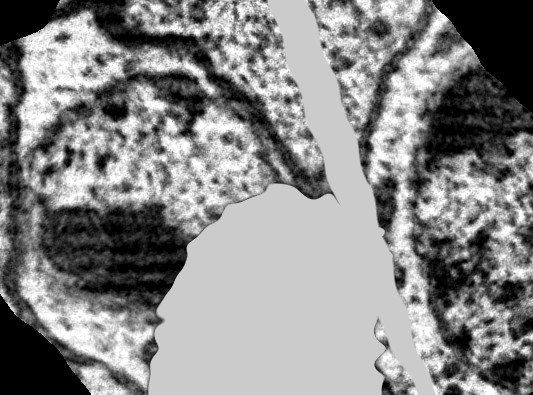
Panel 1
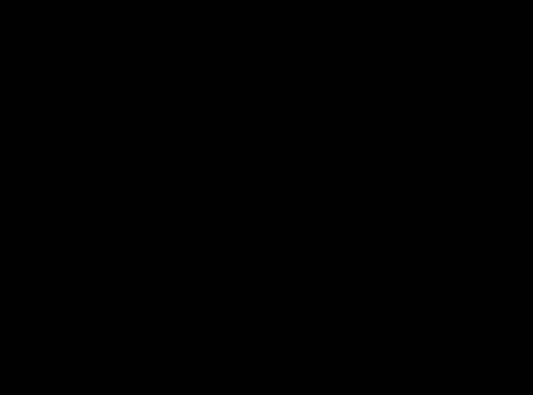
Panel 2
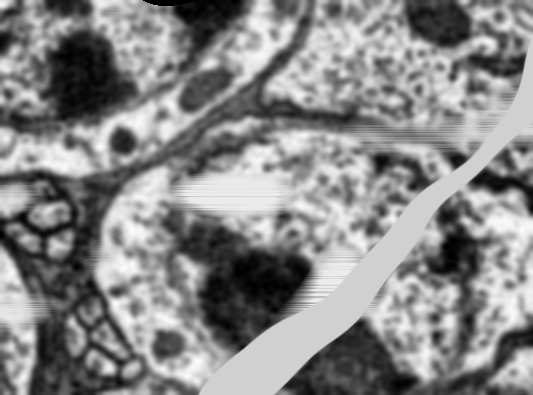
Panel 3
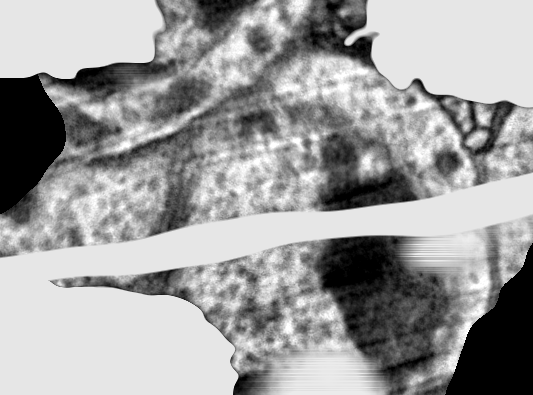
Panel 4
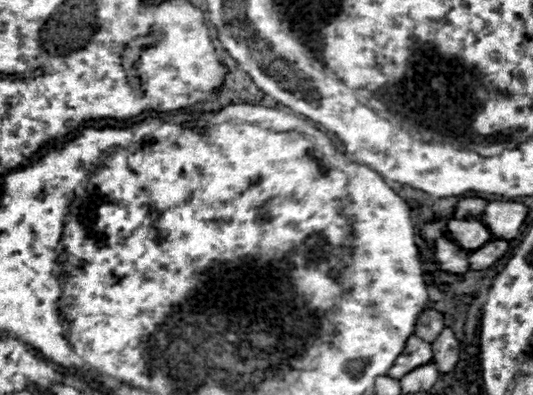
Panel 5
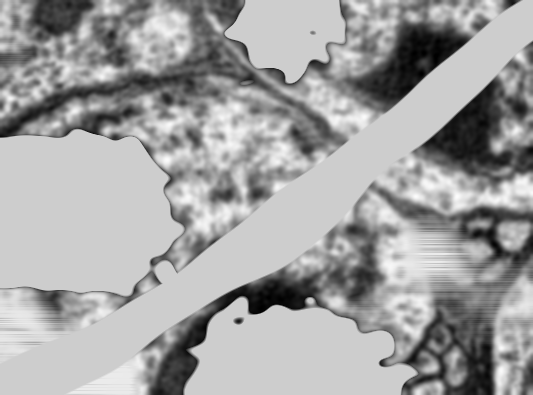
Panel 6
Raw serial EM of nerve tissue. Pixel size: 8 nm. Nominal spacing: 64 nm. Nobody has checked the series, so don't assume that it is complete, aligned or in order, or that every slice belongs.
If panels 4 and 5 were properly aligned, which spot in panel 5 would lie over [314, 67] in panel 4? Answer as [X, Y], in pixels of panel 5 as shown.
[386, 213]

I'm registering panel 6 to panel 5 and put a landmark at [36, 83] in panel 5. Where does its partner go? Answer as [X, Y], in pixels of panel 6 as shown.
[26, 64]

